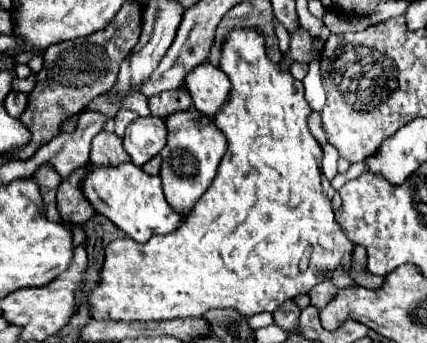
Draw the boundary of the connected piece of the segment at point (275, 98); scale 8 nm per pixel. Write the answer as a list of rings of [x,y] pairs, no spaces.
[[[234,29],[222,47],[222,59],[220,59],[220,69],[230,77],[232,81],[232,91],[230,91],[230,101],[226,107],[214,117],[216,127],[226,135],[228,141],[228,151],[222,157],[222,163],[218,167],[218,175],[208,187],[208,191],[202,195],[202,199],[196,203],[192,213],[180,223],[180,227],[168,235],[154,235],[150,237],[148,243],[138,243],[130,237],[122,237],[112,241],[106,247],[106,257],[104,257],[104,267],[102,267],[102,281],[100,285],[90,293],[90,307],[94,319],[112,319],[112,321],[162,321],[162,319],[178,319],[178,317],[202,317],[210,309],[234,309],[242,313],[244,317],[252,317],[260,311],[274,311],[280,307],[284,301],[294,299],[300,293],[308,293],[314,285],[324,281],[326,277],[332,277],[338,267],[342,267],[346,273],[352,269],[354,261],[354,243],[348,239],[346,231],[338,227],[338,221],[334,217],[332,205],[327,191],[330,182],[322,174],[322,147],[314,139],[314,135],[308,131],[306,125],[306,115],[310,113],[310,107],[304,99],[304,85],[302,81],[294,79],[290,73],[280,71],[278,65],[274,65],[266,57],[264,49],[264,37],[256,29]]]

